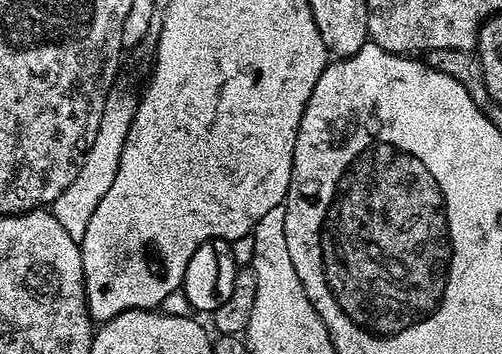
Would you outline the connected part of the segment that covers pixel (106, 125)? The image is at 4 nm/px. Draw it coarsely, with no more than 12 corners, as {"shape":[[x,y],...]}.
{"shape":[[114,85],[79,177],[51,204],[72,239],[119,173],[138,92]]}

